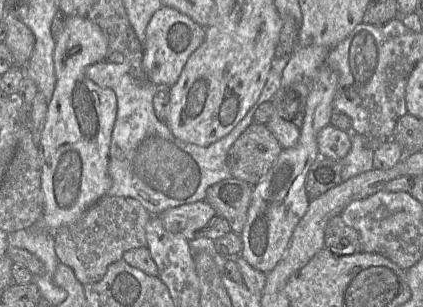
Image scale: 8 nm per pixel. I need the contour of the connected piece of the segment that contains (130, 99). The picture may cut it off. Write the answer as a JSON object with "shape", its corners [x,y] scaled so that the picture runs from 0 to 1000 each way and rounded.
{"shape":[[[296,202],[225,205],[201,225],[201,244],[232,280],[265,290],[277,319],[277,375],[255,528],[265,603],[251,635],[317,645],[359,704],[374,704],[400,678],[480,655],[496,606],[530,583],[551,580],[534,531],[539,489],[598,401],[608,352],[636,329],[664,283],[664,248],[641,221],[615,316],[582,378],[532,446],[489,479],[478,479],[416,450],[392,401],[369,381],[362,316],[371,277],[359,264],[324,274]]]}

